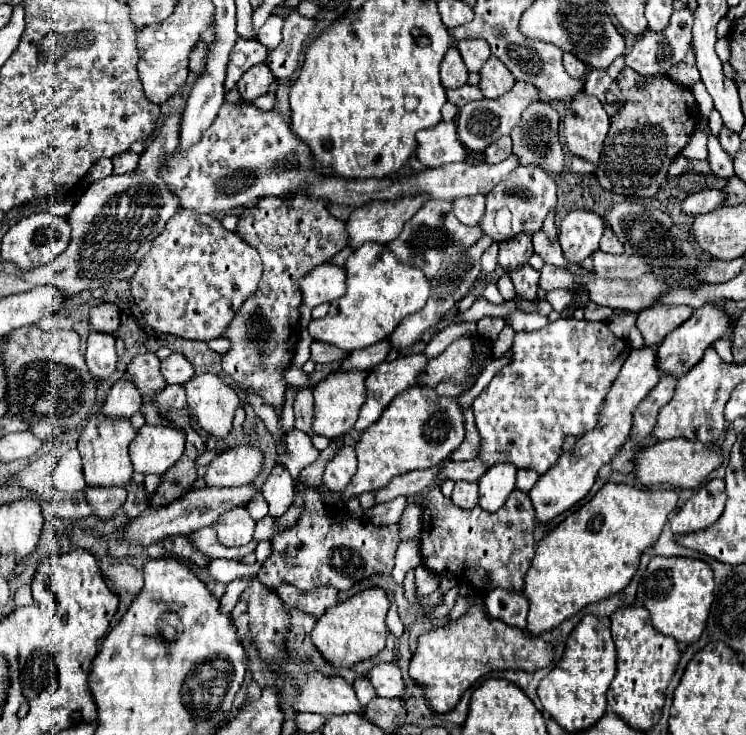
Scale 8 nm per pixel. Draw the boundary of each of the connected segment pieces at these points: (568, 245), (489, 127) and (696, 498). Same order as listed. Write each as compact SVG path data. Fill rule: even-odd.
M576 209L576 211L570 211L562 223L560 223L560 245L562 245L562 251L564 251L564 257L566 261L570 263L580 263L584 261L588 255L592 255L596 249L599 249L600 237L604 235L604 219L594 213L594 211L588 211L588 209Z
M518 81L512 91L508 91L506 95L498 97L498 99L480 99L480 101L472 101L468 105L464 105L458 113L456 119L456 127L458 127L458 139L464 143L464 147L472 149L472 151L484 151L492 141L504 137L504 135L512 135L512 129L520 125L522 113L532 105L542 101L540 91L536 91L536 87L532 87L532 83L524 83Z
M710 479L704 483L696 495L692 495L674 517L670 517L672 533L692 533L702 531L718 521L718 517L724 511L726 493L724 493L724 481L722 479Z

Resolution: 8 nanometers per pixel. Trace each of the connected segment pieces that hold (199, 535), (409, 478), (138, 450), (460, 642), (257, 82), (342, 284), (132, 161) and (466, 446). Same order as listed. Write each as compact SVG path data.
M211 526L204 527L189 534L193 545L203 554L210 558L240 559L247 554L254 552L257 542L252 540L247 546L239 548L228 548L222 546L217 538L216 532Z
M432 467L432 469L414 471L414 473L396 477L396 479L392 479L392 483L388 483L388 487L380 487L380 489L372 491L374 501L376 503L386 503L386 501L392 501L392 499L396 499L400 495L404 495L404 497L416 495L416 493L424 491L426 487L430 487L434 483L436 471L438 471L438 467Z
M144 425L129 446L134 471L142 475L164 475L184 453L186 437L170 427Z
M472 607L466 615L448 623L446 627L432 629L418 639L408 673L422 687L428 705L438 713L448 713L456 707L462 693L488 671L516 669L536 671L548 667L552 661L552 645L540 637L528 637L522 629L510 627L500 619L490 617L484 607Z
M264 63L250 67L238 81L240 93L244 101L254 101L256 97L264 95L268 91L268 85L274 81L276 77L272 75L272 71L268 71L268 67L264 67Z
M318 265L314 271L310 271L304 281L300 283L302 291L302 305L300 305L300 325L306 327L310 321L312 307L320 303L332 303L334 299L340 299L346 291L346 275L344 267L336 265Z
M120 153L114 157L114 175L126 175L126 173L132 173L136 169L136 163L138 163L138 155L134 153Z
M466 409L464 411L464 427L466 427L466 437L462 441L462 445L450 455L452 461L470 461L478 455L478 443L480 443L480 435L476 431L476 425L474 425L474 417L472 417L472 411Z

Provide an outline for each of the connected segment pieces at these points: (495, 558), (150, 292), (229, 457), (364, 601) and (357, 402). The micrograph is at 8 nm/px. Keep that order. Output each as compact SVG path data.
M436 485L430 489L430 495L422 499L422 513L420 553L426 569L438 575L450 575L460 583L466 583L472 590L482 591L481 595L486 595L498 587L512 593L522 591L524 573L528 571L528 565L532 563L532 557L534 557L534 527L536 527L534 507L532 507L532 501L528 499L528 493L514 489L512 495L508 497L508 503L494 513L488 513L482 507L464 511L456 507L452 499L444 497L440 485Z
M180 209L166 225L166 229L152 241L152 249L144 255L140 269L130 279L132 293L138 309L150 327L160 333L170 333L184 339L210 341L224 333L226 325L232 321L234 313L254 293L262 275L262 261L256 249L238 239L236 233L226 231L218 219L210 215L200 215L196 211Z
M250 445L228 447L218 453L204 473L208 487L236 487L248 485L262 467L262 451Z
M370 587L354 597L350 597L344 603L338 603L332 607L328 613L324 613L318 621L316 627L312 629L312 641L314 645L322 651L322 655L334 663L334 665L344 665L350 667L362 659L370 659L376 653L384 649L386 643L386 611L388 611L388 593L382 587Z
M346 371L346 373L332 373L328 375L322 383L318 383L312 393L314 393L314 421L312 421L312 433L324 435L330 441L350 433L358 419L358 411L366 399L366 387L364 387L364 375L366 371Z

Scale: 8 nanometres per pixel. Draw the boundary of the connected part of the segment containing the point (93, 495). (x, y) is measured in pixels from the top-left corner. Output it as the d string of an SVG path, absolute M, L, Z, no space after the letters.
M84 487L82 493L88 505L92 507L94 515L102 521L112 519L126 501L126 489L122 487Z

